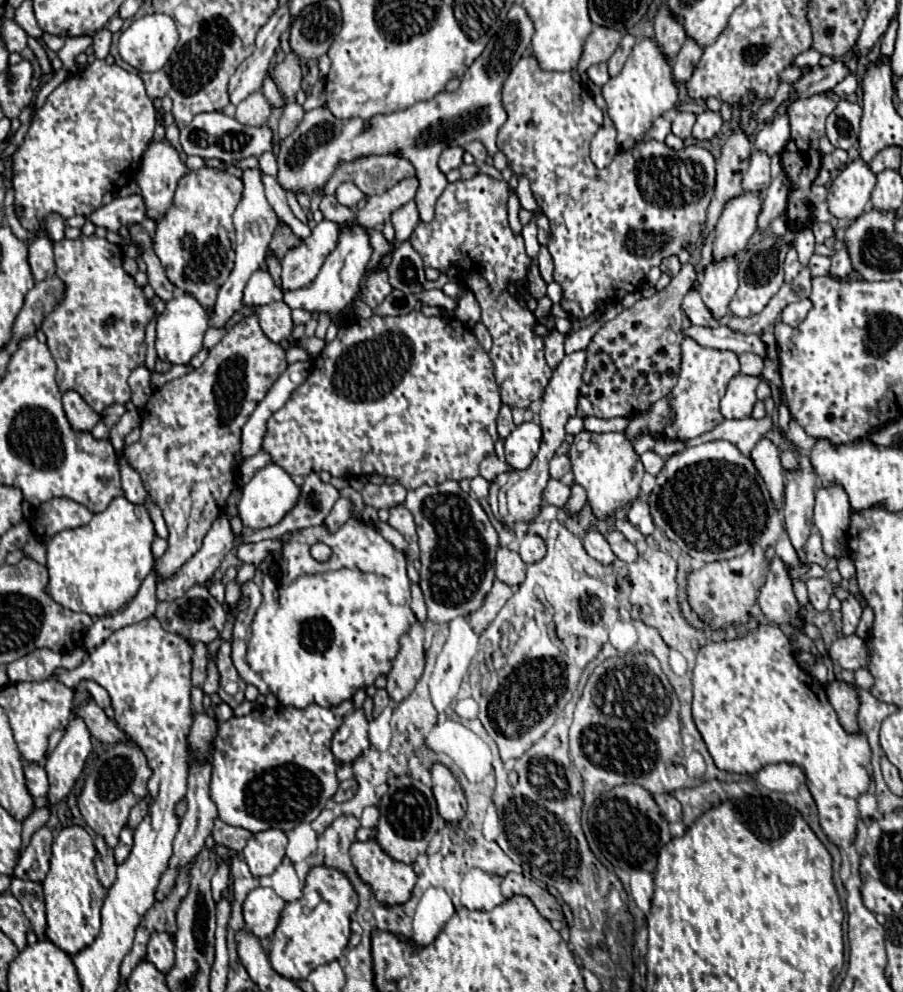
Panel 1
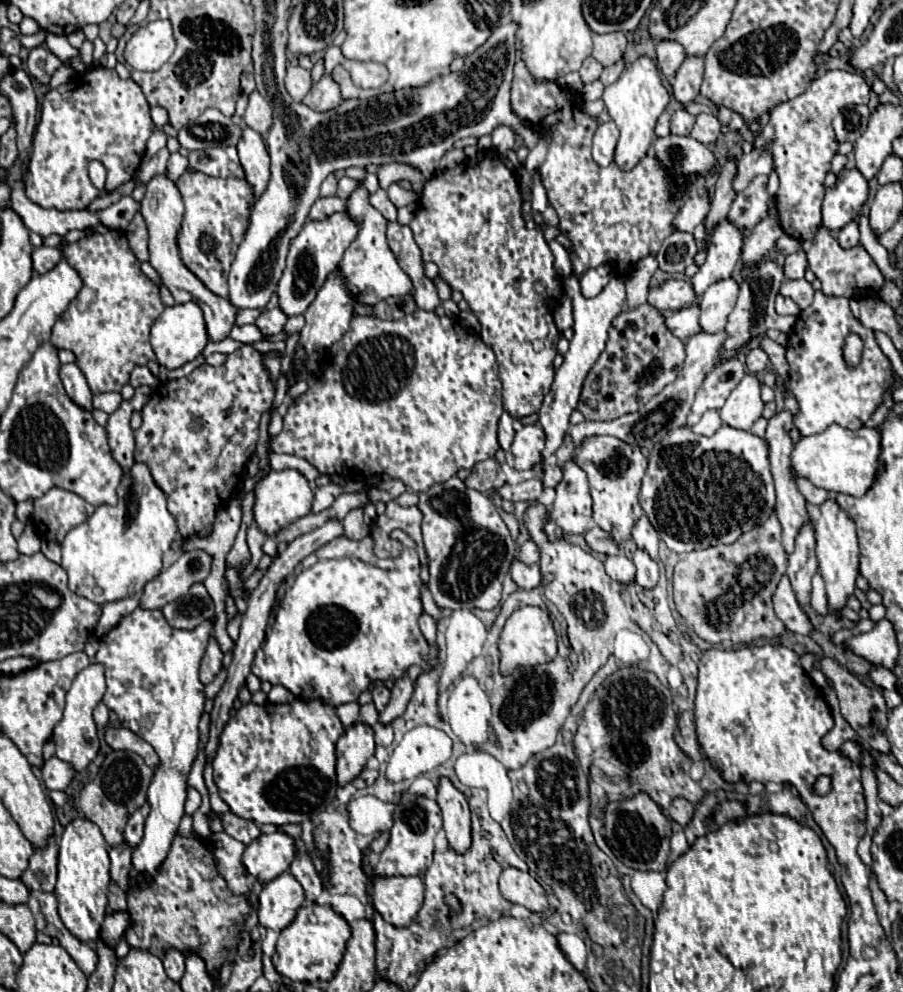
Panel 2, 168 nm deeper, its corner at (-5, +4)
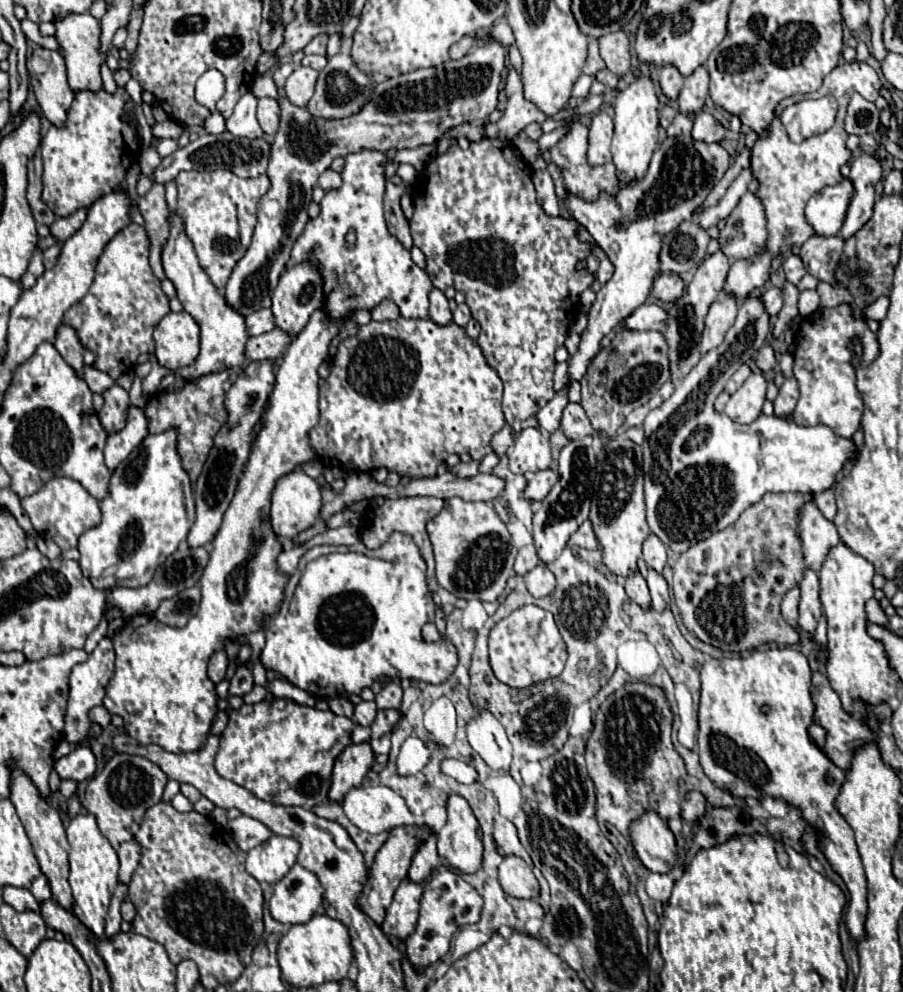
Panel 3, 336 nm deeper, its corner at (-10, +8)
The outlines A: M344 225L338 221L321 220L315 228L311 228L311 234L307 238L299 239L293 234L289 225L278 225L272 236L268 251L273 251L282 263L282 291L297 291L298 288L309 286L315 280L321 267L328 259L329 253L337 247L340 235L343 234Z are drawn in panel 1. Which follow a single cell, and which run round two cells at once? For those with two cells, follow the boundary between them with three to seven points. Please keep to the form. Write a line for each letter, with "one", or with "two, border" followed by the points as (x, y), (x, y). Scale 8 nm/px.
A: two, border (300, 239), (290, 248), (281, 259)

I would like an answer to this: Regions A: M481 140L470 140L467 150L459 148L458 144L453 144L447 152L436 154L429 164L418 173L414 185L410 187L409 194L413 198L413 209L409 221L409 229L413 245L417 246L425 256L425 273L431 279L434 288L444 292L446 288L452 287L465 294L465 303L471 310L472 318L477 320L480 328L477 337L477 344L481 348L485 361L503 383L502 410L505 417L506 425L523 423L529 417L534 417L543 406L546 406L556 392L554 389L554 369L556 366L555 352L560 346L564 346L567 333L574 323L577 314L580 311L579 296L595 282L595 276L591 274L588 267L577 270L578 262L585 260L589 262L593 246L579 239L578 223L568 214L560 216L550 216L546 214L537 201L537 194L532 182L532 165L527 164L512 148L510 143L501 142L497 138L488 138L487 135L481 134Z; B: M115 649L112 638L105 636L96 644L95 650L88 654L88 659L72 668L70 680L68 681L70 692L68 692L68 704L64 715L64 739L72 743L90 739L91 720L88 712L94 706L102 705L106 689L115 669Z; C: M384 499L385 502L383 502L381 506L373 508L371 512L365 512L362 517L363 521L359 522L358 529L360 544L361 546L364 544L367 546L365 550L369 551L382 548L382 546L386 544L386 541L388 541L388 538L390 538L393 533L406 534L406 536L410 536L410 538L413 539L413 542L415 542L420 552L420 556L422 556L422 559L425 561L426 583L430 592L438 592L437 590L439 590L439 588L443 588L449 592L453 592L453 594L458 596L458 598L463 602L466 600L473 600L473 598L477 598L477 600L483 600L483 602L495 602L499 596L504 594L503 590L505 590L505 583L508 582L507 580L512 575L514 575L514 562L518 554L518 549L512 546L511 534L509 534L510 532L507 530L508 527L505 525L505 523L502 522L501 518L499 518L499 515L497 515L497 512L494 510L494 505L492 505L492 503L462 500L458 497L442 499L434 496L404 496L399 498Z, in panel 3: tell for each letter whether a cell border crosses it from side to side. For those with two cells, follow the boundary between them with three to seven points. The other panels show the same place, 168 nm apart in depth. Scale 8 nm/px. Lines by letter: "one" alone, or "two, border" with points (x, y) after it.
A: one
B: one
C: two, border (446, 499), (443, 507), (425, 527), (433, 551), (435, 578), (440, 587)

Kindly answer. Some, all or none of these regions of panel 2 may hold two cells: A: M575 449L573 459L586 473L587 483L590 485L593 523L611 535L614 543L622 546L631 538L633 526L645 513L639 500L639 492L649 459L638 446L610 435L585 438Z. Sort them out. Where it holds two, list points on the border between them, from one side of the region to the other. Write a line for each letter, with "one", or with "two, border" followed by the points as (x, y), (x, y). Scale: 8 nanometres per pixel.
A: one

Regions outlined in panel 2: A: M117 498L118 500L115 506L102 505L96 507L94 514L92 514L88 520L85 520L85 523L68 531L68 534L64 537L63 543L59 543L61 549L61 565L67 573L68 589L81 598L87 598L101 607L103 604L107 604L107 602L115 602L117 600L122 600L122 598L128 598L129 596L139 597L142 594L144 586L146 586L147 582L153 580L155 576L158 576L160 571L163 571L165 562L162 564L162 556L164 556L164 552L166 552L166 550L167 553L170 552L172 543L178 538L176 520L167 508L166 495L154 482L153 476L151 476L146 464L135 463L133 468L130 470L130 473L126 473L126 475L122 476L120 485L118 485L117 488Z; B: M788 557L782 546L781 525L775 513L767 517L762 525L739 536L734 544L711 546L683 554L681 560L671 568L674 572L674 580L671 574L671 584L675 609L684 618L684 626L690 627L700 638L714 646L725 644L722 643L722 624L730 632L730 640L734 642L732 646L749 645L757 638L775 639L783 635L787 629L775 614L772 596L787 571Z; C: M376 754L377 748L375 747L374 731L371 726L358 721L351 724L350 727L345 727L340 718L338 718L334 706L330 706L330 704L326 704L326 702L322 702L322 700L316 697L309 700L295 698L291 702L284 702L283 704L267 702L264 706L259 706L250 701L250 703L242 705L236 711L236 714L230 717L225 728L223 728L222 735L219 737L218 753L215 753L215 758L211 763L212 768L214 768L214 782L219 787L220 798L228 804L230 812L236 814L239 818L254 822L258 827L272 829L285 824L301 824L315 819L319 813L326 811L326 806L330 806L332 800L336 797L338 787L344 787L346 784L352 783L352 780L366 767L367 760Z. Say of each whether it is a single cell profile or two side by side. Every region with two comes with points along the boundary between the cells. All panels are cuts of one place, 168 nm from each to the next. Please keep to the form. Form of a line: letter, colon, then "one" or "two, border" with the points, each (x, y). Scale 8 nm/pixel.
A: one
B: one
C: two, border (345, 727), (344, 731), (335, 741), (335, 773), (336, 781), (339, 785)

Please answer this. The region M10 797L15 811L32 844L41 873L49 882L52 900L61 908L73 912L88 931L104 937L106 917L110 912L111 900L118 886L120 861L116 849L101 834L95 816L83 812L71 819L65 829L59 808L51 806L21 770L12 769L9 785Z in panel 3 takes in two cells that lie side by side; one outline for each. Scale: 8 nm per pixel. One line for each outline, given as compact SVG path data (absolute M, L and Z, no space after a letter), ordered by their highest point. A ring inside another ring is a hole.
M12 769L12 775L9 785L10 797L15 811L17 812L21 823L25 828L27 836L32 844L35 856L40 866L41 873L49 882L51 888L52 900L55 900L61 908L65 908L69 912L74 911L74 899L72 896L72 888L69 884L70 863L68 854L70 847L66 838L66 829L63 821L59 817L59 808L51 806L51 800L44 799L37 792L37 788L21 770Z
M83 812L71 819L66 829L66 838L70 847L68 860L70 863L69 884L74 899L74 915L88 931L95 936L104 937L106 917L110 912L111 900L118 886L120 861L116 849L101 834L95 816Z

